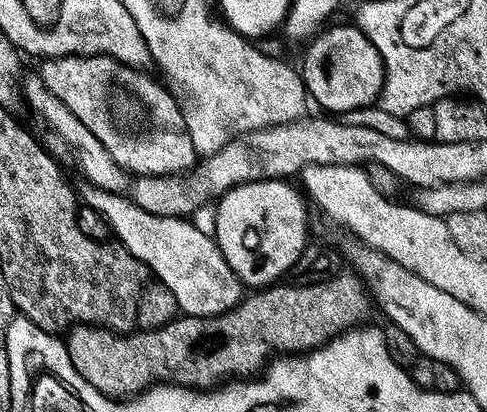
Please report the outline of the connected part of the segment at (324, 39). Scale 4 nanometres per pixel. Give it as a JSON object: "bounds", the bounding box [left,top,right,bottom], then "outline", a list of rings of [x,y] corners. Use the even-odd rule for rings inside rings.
{"bounds":[299,24,385,114],"outline":[[[349,24],[328,25],[320,29],[308,41],[310,44],[303,56],[303,62],[299,64],[299,73],[310,99],[331,111],[328,112],[331,114],[374,105],[380,99],[385,81],[381,55],[361,28]]]}

